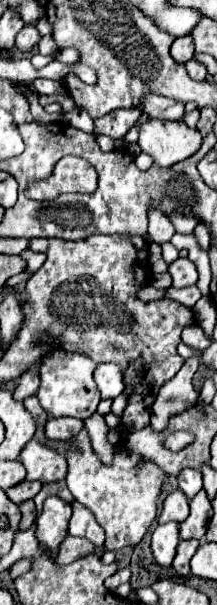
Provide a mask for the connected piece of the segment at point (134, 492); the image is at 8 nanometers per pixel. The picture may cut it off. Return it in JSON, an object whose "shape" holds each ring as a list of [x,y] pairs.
{"shape":[[[81,429],[81,433],[69,439],[69,443],[75,449],[67,453],[67,487],[79,503],[95,513],[99,525],[105,529],[105,549],[119,551],[129,545],[135,547],[155,519],[157,497],[167,479],[165,471],[157,467],[155,461],[149,461],[143,455],[127,449],[125,443],[115,445],[115,457],[109,465],[101,463],[89,443],[87,429]]]}

